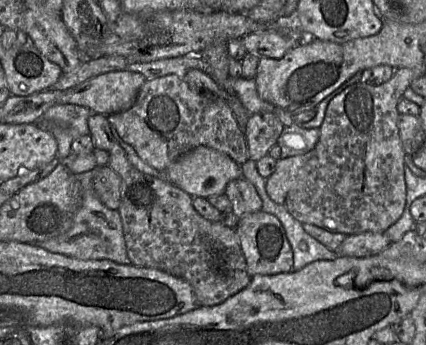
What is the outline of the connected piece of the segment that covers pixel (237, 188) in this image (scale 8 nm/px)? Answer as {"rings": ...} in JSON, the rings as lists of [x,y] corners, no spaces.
{"rings":[[[243,177],[230,181],[224,195],[232,204],[232,212],[238,217],[262,211],[262,200],[255,187]]]}

